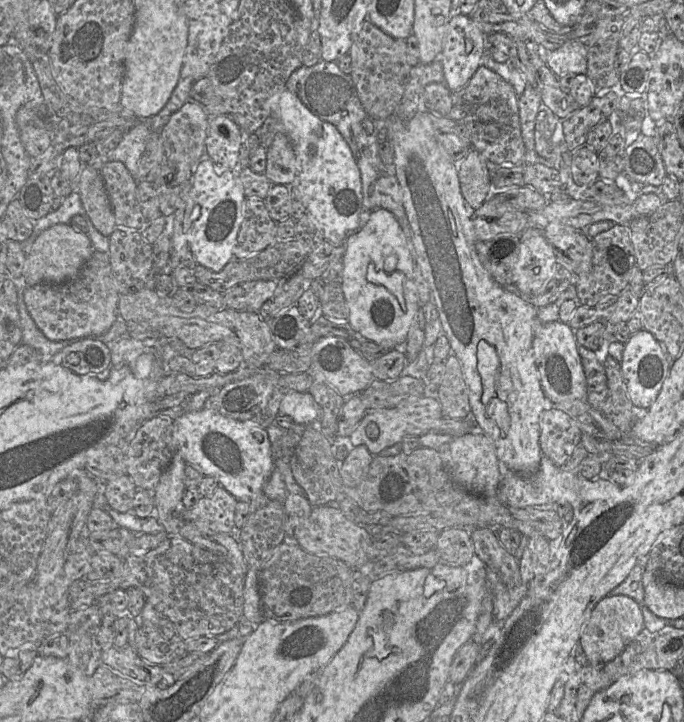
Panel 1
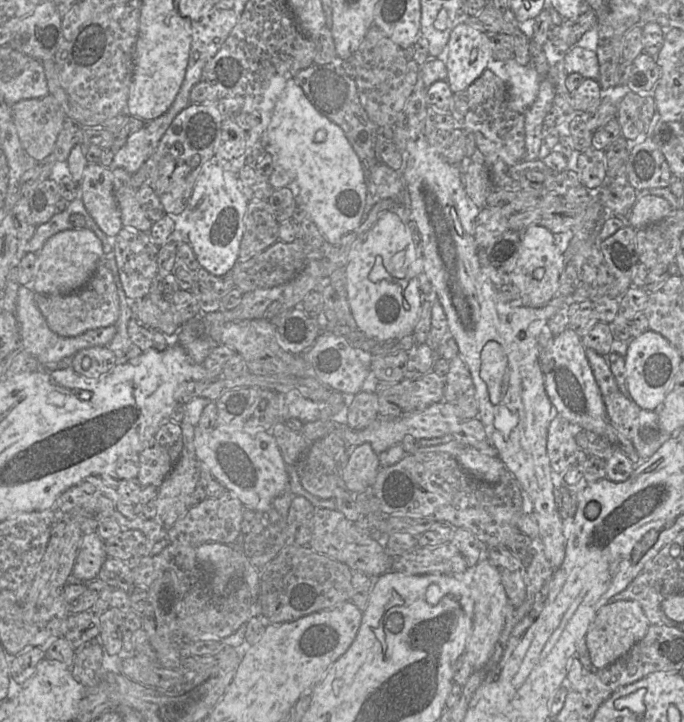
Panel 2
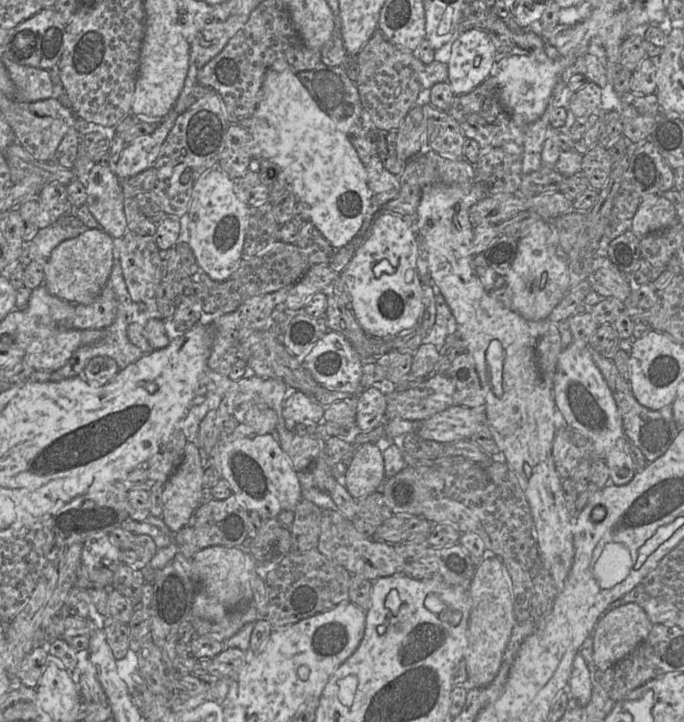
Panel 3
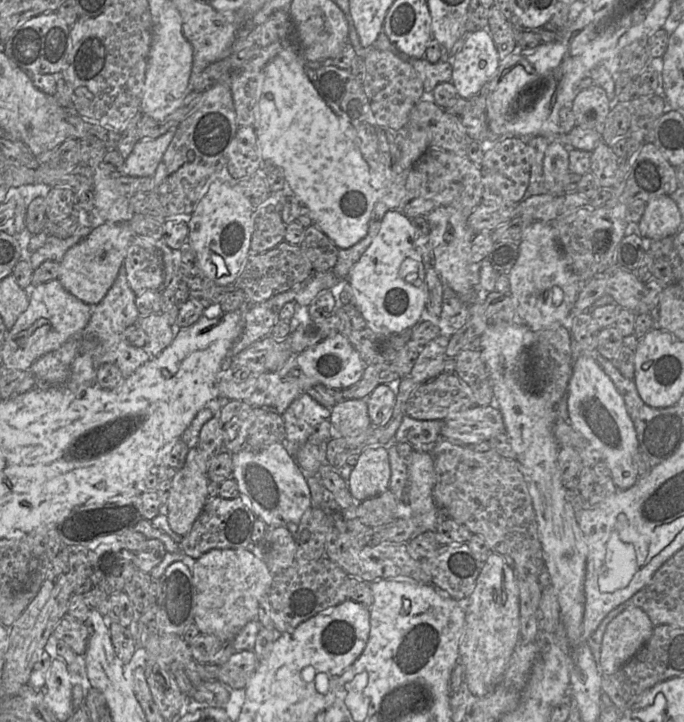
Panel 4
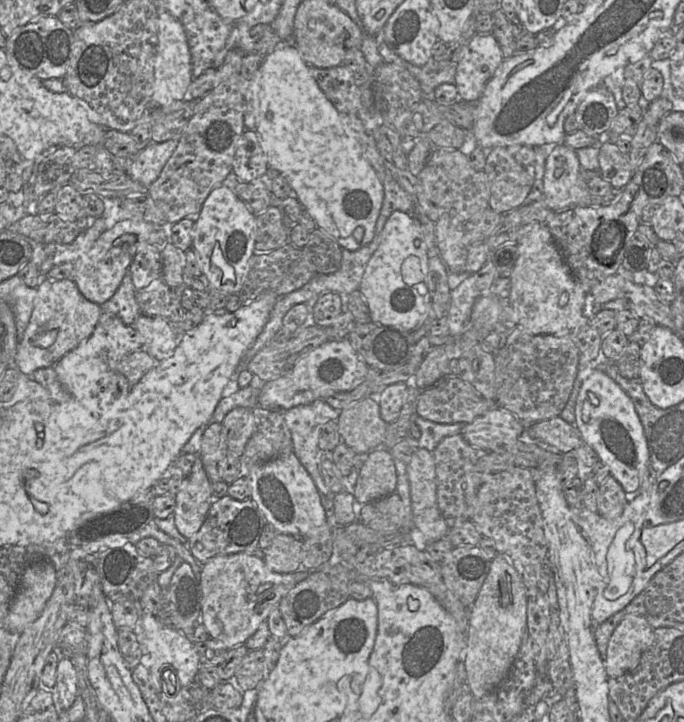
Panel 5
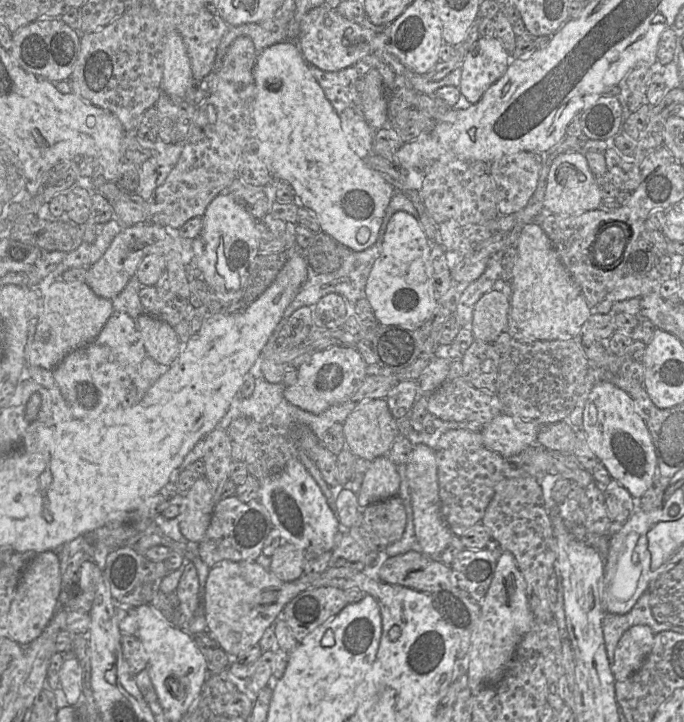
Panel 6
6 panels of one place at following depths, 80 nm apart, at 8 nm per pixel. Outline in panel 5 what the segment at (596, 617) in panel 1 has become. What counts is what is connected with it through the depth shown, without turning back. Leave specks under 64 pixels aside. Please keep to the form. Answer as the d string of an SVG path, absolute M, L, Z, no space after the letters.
M629 614L613 631L606 651L604 666L608 677L633 670L642 654L653 642L653 628L645 617Z

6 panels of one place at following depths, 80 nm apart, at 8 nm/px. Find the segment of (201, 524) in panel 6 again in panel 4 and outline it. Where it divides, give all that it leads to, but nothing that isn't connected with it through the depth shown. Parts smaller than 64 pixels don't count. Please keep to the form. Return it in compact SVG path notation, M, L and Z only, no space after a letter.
M198 447L189 448L183 467L173 476L167 498L167 518L180 536L188 534L208 501L207 468Z

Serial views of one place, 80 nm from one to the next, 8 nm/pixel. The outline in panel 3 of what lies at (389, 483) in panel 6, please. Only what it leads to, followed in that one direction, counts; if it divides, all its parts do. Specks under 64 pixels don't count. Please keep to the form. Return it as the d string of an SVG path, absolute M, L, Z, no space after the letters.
M384 436L376 443L364 443L356 450L345 475L345 486L354 498L361 499L380 490L386 479L383 451L391 444Z

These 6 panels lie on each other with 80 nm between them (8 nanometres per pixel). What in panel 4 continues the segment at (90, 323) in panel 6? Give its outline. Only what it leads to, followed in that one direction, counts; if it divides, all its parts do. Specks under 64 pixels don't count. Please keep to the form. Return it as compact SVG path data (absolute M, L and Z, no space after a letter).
M56 279L32 286L29 290L29 305L7 330L2 347L2 366L29 371L31 365L44 354L58 349L68 340L83 334L88 325L93 306L70 294Z

